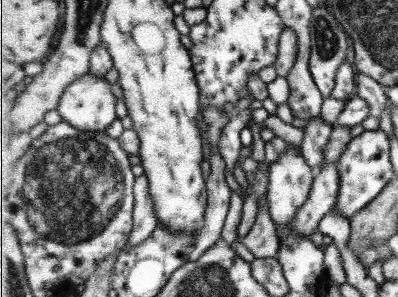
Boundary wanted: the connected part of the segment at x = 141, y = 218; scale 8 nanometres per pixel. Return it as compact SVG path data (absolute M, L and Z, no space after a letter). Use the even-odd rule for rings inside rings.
M145 174L136 178L134 186L134 230L129 243L133 246L146 241L158 227L157 209L154 197L149 192L149 180Z

